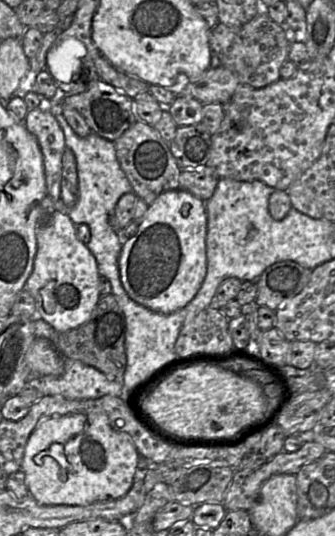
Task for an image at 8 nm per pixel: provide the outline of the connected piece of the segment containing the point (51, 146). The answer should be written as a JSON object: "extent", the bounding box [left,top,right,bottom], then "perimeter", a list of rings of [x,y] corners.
{"extent":[23,108,66,201],"perimeter":[[[40,108],[28,110],[23,124],[32,133],[43,155],[47,196],[53,201],[60,200],[62,154],[66,148],[65,137],[55,116]]]}

